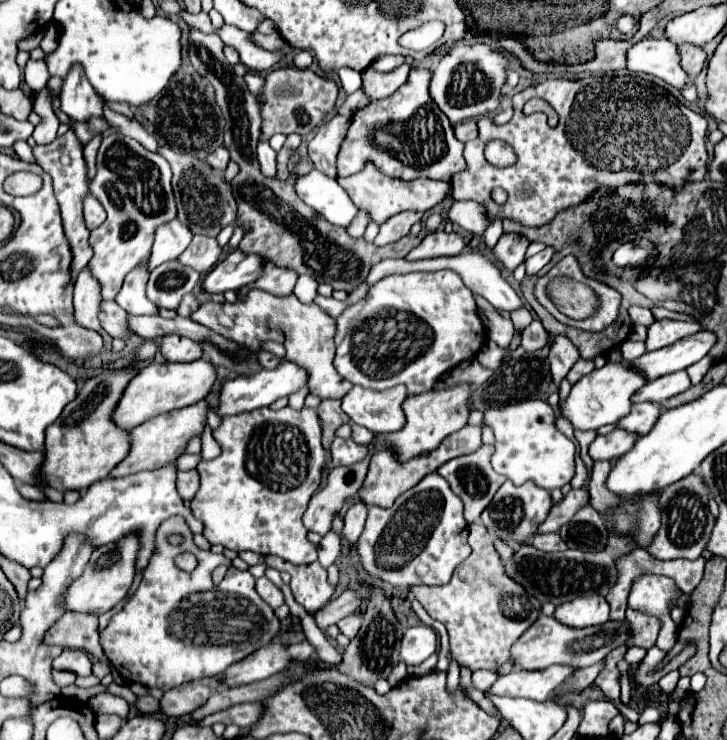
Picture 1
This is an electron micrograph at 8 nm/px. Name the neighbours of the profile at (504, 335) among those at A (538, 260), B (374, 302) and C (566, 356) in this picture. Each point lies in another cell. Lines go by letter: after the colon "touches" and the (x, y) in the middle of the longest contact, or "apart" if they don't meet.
A: apart
B: touches (480, 318)
C: apart

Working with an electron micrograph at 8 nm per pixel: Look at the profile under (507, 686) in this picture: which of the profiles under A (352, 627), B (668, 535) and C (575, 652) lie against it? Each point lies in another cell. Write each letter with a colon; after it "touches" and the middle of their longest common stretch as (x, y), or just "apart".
A: apart
B: apart
C: touches (545, 667)

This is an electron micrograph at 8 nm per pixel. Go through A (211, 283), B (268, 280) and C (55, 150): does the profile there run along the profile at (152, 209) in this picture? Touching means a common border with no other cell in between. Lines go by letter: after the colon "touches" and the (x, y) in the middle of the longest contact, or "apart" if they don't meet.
A: apart
B: apart
C: touches (91, 247)

